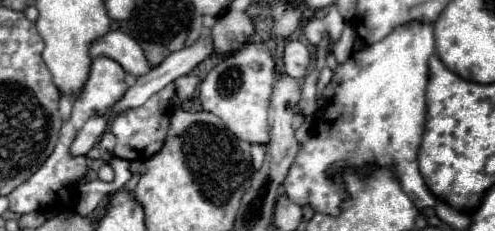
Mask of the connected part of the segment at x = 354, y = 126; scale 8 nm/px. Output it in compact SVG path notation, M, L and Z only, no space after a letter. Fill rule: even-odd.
M411 21L395 27L379 43L373 43L363 51L355 51L343 65L337 67L333 75L335 97L315 121L311 139L301 145L295 163L291 165L289 175L283 183L285 193L291 201L295 201L297 205L309 203L315 211L321 209L321 213L337 213L337 205L348 197L341 181L343 167L359 167L361 173L369 173L373 167L392 166L397 169L397 175L401 177L401 187L405 189L405 193L409 193L409 199L415 203L417 209L435 207L437 199L429 193L429 189L425 189L421 173L417 173L417 145L421 145L421 129L425 129L425 85L429 79L427 61L433 51L433 25ZM329 170L334 173L331 177L327 174Z

